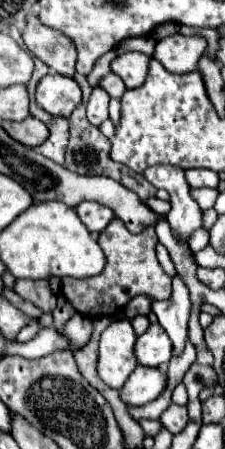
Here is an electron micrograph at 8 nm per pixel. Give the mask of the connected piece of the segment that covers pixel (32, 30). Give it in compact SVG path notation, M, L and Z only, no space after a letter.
M31 16L23 30L23 40L29 52L45 62L53 72L63 76L75 74L77 50L75 44L71 44L71 40L63 36L63 32L51 30L43 26L37 16Z

